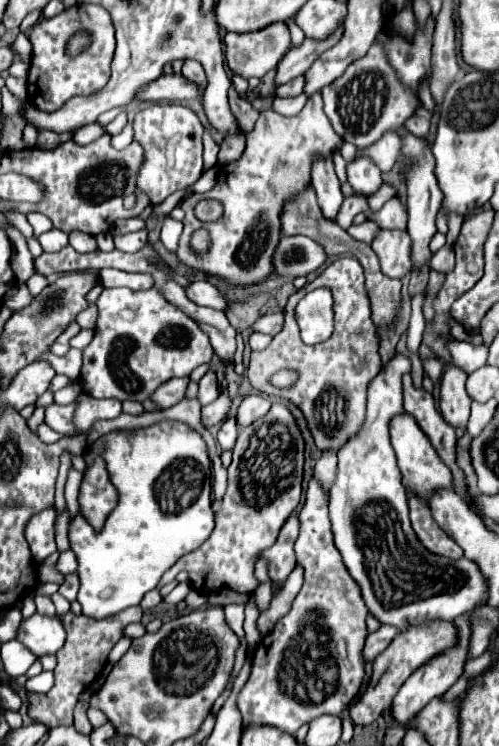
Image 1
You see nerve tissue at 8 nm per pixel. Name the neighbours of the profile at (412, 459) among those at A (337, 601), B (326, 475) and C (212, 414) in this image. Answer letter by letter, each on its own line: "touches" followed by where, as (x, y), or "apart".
A: apart
B: apart
C: apart

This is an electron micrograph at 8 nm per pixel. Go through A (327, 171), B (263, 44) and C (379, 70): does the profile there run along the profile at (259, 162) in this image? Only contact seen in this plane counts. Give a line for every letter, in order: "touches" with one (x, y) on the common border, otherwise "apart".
A: touches (311, 163)
B: apart
C: touches (328, 118)

